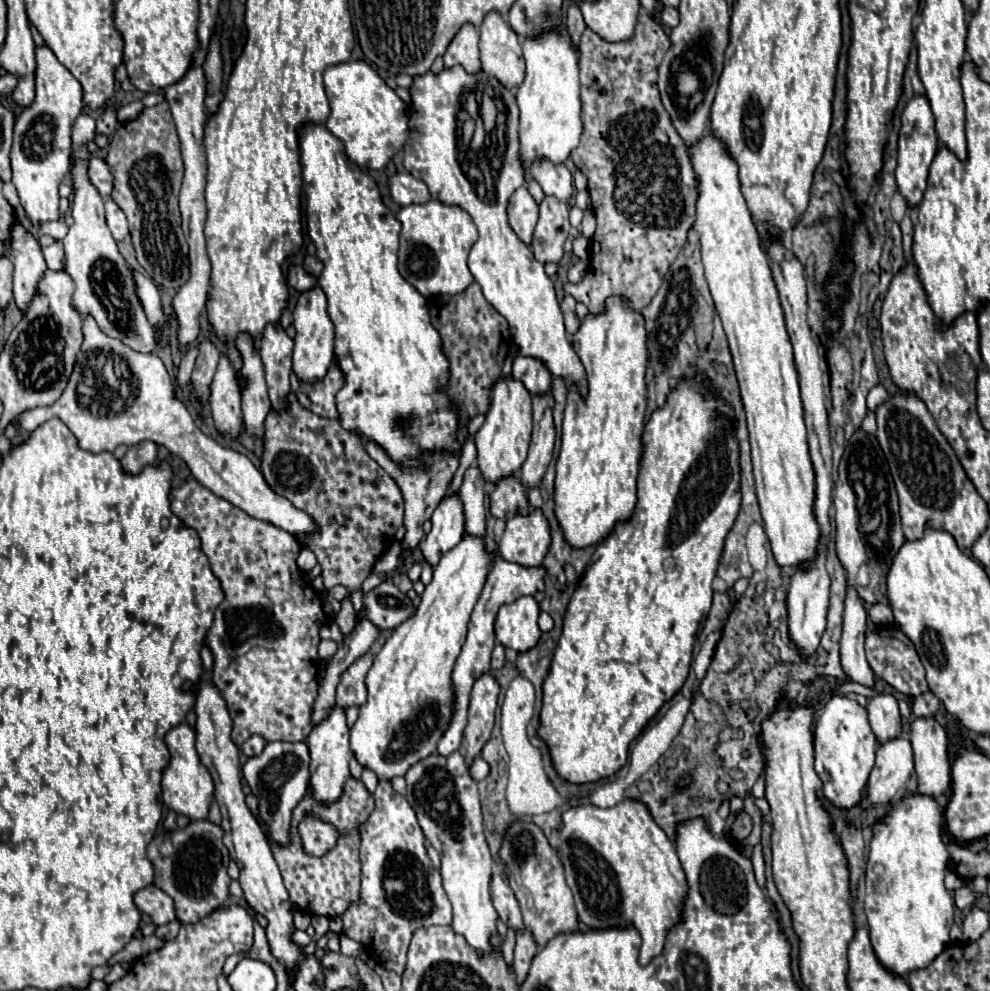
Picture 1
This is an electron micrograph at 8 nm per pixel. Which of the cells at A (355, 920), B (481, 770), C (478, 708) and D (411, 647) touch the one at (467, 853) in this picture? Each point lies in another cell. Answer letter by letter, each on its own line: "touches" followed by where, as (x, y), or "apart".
A: touches (446, 894)
B: touches (471, 775)
C: touches (464, 758)
D: touches (417, 761)

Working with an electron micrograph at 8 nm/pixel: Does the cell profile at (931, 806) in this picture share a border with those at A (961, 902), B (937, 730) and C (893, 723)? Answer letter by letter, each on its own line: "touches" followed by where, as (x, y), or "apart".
A: touches (953, 900)
B: touches (928, 794)
C: apart

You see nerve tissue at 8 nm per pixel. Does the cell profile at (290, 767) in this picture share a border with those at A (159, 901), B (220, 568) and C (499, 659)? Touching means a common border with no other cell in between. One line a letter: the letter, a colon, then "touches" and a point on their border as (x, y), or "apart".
A: apart
B: touches (286, 740)
C: apart

